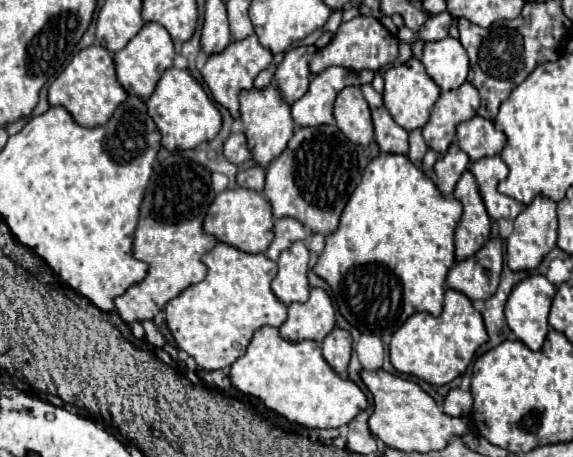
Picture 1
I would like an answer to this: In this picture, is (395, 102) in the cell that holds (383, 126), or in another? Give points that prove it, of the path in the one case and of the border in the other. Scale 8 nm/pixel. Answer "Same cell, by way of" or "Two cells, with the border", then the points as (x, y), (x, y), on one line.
Two cells, with the border (383, 94), (384, 104), (390, 111), (394, 122), (405, 128), (409, 133)

